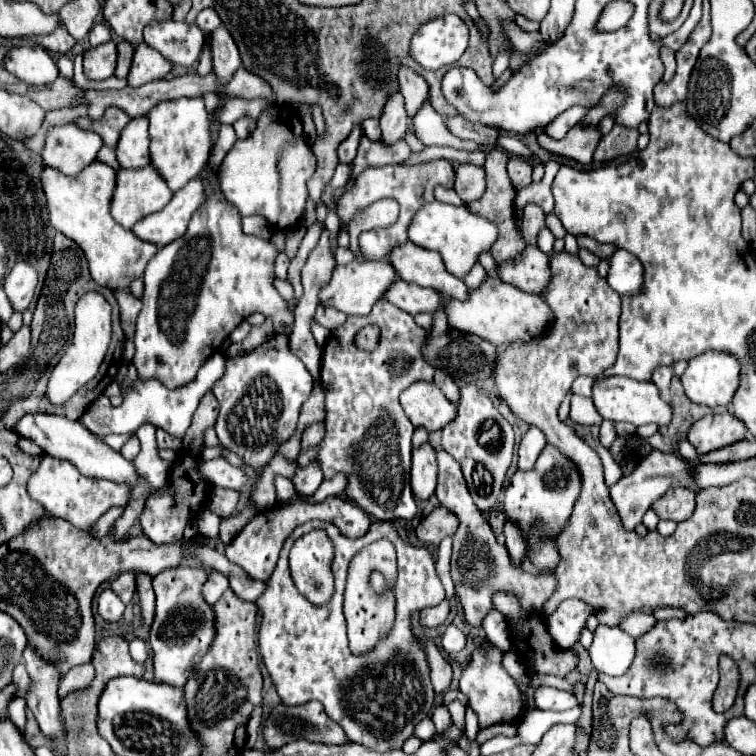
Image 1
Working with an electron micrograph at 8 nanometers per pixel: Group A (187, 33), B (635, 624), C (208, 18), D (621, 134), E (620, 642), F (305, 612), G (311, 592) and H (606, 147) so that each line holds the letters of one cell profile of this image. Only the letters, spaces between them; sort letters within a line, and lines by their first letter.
A
B
C
D H
E
F
G

